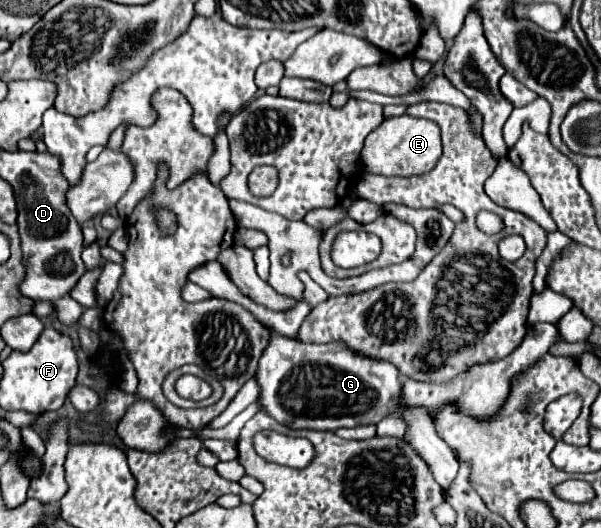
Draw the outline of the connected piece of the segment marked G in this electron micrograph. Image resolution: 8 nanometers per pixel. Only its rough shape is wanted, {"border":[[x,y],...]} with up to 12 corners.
{"border":[[272,331],[260,411],[336,431],[396,409],[400,373]]}

